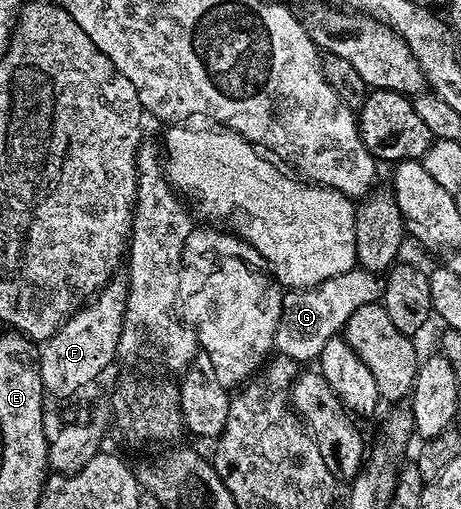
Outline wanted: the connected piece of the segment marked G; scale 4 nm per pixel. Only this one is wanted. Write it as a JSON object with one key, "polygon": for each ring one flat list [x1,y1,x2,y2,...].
{"polygon":[[358,266,308,289,292,288,283,294,282,308,278,310,275,323,274,345,283,357,299,364,315,361,328,339,335,337,345,327,348,316,356,308,381,299,379,277]]}

